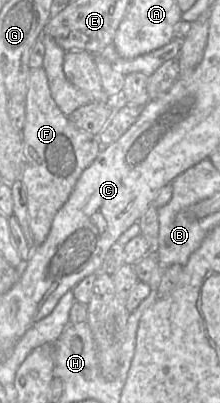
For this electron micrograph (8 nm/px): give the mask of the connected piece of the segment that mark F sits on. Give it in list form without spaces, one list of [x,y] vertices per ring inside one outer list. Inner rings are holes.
[[[42,67],[31,69],[27,82],[25,123],[20,130],[25,167],[18,180],[25,192],[28,226],[37,244],[42,243],[56,213],[65,204],[84,170],[99,156],[104,145],[95,135],[78,129],[52,98]]]

